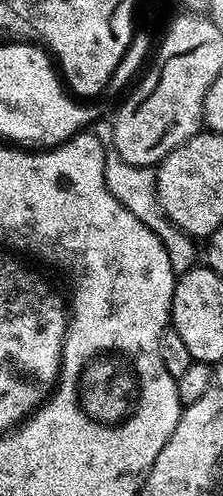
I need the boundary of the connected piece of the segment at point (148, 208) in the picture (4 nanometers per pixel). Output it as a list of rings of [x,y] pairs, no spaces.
[[[106,139],[104,151],[104,179],[106,186],[108,186],[108,191],[112,193],[134,217],[141,221],[145,227],[160,237],[166,252],[168,252],[168,259],[176,275],[190,271],[198,261],[198,259],[196,259],[195,245],[197,242],[191,236],[187,235],[186,232],[179,230],[163,213],[162,207],[158,203],[158,190],[155,187],[155,181],[157,179],[155,168],[132,166],[131,163],[126,163],[124,159],[120,157],[119,150],[115,147],[114,139]]]

